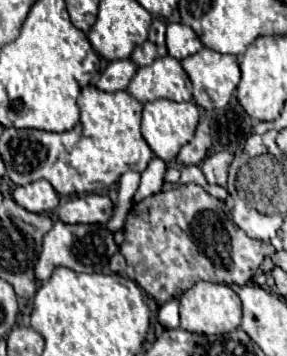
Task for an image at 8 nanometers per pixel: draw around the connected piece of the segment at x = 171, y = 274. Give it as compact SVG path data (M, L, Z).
M196 183L178 185L136 203L124 223L124 243L120 247L120 253L126 259L126 275L134 279L148 295L152 295L156 303L178 299L198 281L222 283L230 287L246 285L258 271L262 259L266 257L266 251L262 251L262 241L250 237L246 237L246 263L244 251L230 251L230 233L226 233L226 213L230 215L226 205Z

